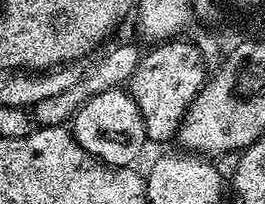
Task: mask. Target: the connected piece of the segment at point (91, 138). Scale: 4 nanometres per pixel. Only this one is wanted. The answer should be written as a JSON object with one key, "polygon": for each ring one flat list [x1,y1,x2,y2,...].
{"polygon":[[123,87,108,89,105,93,89,98,72,116,70,131,90,155,113,168,135,165,135,160,139,158,144,144,146,145,142,114,131,91]]}

